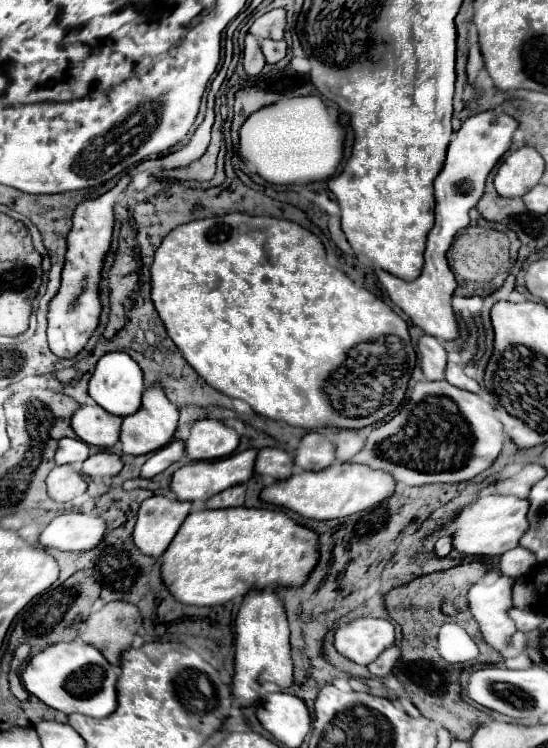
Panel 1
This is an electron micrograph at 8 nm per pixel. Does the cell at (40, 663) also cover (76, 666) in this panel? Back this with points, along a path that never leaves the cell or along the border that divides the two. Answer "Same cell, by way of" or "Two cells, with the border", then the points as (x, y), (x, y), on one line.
Same cell, by way of (58, 670)

